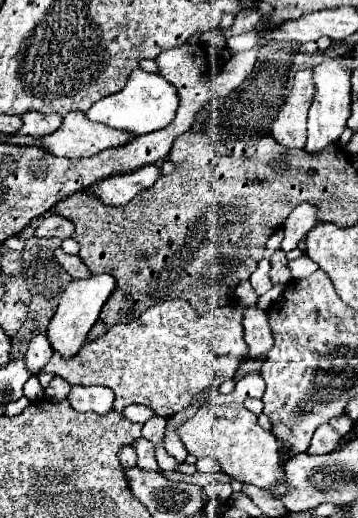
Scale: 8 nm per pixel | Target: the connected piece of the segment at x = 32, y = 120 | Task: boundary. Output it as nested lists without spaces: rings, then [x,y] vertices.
[[[26,111],[26,115],[22,115],[22,121],[24,125],[20,135],[48,135],[62,125],[62,117],[58,113],[40,115],[40,111]]]

